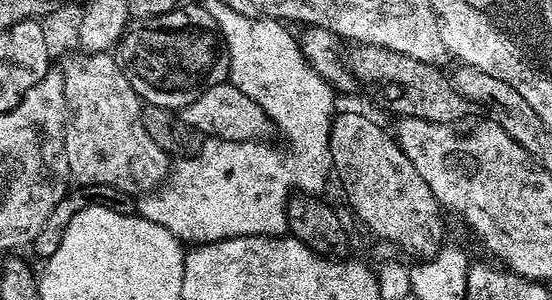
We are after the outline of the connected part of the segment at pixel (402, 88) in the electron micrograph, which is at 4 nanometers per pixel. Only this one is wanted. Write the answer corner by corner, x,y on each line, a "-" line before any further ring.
353,45
347,51
348,70
356,77
357,83
364,86
389,110
400,118
424,118
427,122
456,124
459,118
474,110
474,103
463,98
456,91
453,79
440,71
439,65
414,60
398,52
390,52
377,46

